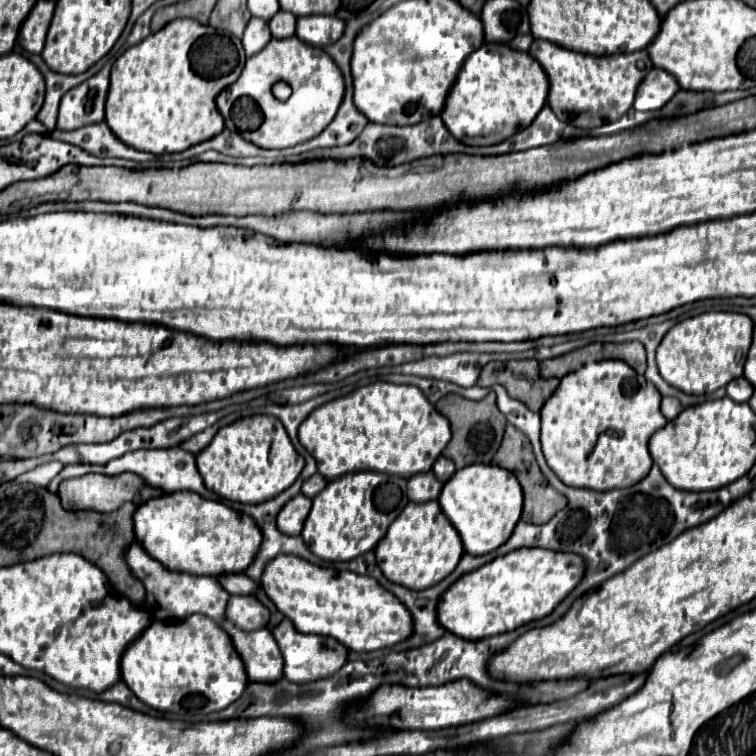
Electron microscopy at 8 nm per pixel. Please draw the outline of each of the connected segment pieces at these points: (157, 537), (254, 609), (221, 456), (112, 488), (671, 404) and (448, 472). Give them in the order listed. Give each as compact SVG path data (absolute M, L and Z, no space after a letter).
M175 492L151 498L133 516L137 542L163 566L193 576L219 576L245 572L263 542L255 520L221 502L207 500L195 492Z
M233 596L231 606L227 606L227 618L235 628L255 632L267 626L269 610L255 596Z
M263 414L223 426L211 440L211 446L207 446L203 454L197 454L197 468L207 490L213 490L225 500L245 504L259 504L275 498L299 478L303 466L305 460L293 448L281 420Z
M87 474L81 478L67 480L59 486L63 508L67 510L95 510L113 512L123 506L123 474L103 476Z
M663 398L663 400L661 400L661 412L663 412L663 416L665 416L667 420L679 416L681 410L683 410L683 406L681 406L681 402L679 402L677 398Z
M441 456L441 458L437 458L437 462L433 466L433 472L441 482L447 482L455 474L455 464L453 464L453 460Z

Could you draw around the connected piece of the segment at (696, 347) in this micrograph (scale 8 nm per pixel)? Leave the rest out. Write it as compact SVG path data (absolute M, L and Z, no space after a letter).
M707 312L687 320L677 322L665 336L657 348L657 366L663 374L665 382L687 392L687 394L711 394L723 386L727 386L733 378L743 376L743 366L747 358L747 350L751 346L753 336L753 320L747 314L735 312Z

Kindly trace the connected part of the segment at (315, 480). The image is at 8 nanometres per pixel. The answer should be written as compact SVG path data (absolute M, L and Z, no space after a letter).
M313 474L309 480L303 482L301 492L303 492L305 496L309 496L309 498L315 498L325 486L327 486L327 480L325 480L321 474Z

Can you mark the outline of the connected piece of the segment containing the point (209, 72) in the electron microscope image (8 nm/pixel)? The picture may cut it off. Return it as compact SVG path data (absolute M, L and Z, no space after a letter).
M193 18L173 20L159 32L147 36L137 46L125 50L113 64L105 122L115 130L115 136L121 142L127 142L135 150L151 154L183 152L189 146L205 142L223 130L223 116L217 110L215 98L223 88L241 76L245 60L245 52L237 48L231 36Z

